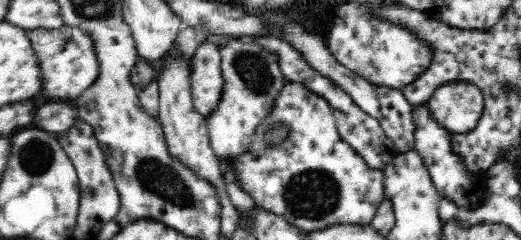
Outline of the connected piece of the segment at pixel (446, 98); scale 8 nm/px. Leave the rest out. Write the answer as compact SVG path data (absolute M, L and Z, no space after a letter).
M450 83L436 90L427 102L429 115L450 133L466 133L474 128L483 109L480 89L468 83Z

